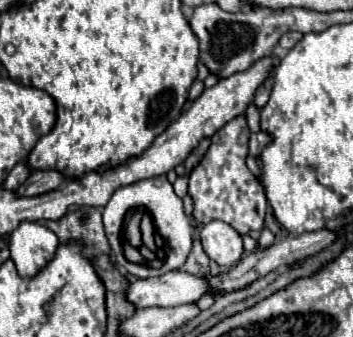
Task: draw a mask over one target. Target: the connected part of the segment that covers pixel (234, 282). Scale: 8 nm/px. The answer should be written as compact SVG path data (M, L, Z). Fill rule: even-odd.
M323 228L323 230L317 230L317 232L305 232L305 234L299 234L299 236L287 236L287 238L283 238L283 240L277 240L273 246L269 246L269 248L265 248L265 250L251 252L249 256L241 258L233 268L221 272L221 274L213 274L213 276L207 280L207 286L209 286L211 294L203 294L203 298L199 298L199 302L195 302L195 304L197 304L201 310L207 310L207 308L215 302L215 298L217 298L219 294L227 294L227 292L245 288L247 284L251 284L253 280L257 280L257 278L269 274L271 270L279 270L279 268L283 268L283 266L287 266L287 264L293 264L295 260L301 260L301 258L305 258L305 256L311 256L311 254L315 254L315 252L319 252L319 250L327 248L335 238L337 238L335 232Z

